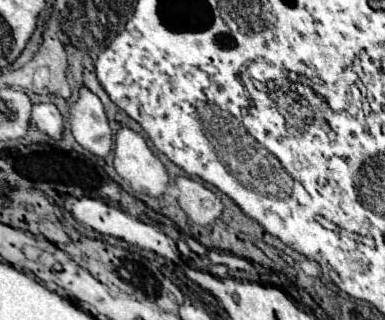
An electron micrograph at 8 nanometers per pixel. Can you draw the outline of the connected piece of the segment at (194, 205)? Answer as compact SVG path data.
M178 177L176 187L180 191L178 203L180 203L182 211L194 223L210 225L222 215L222 211L224 211L222 201L204 183L188 179L188 177Z

